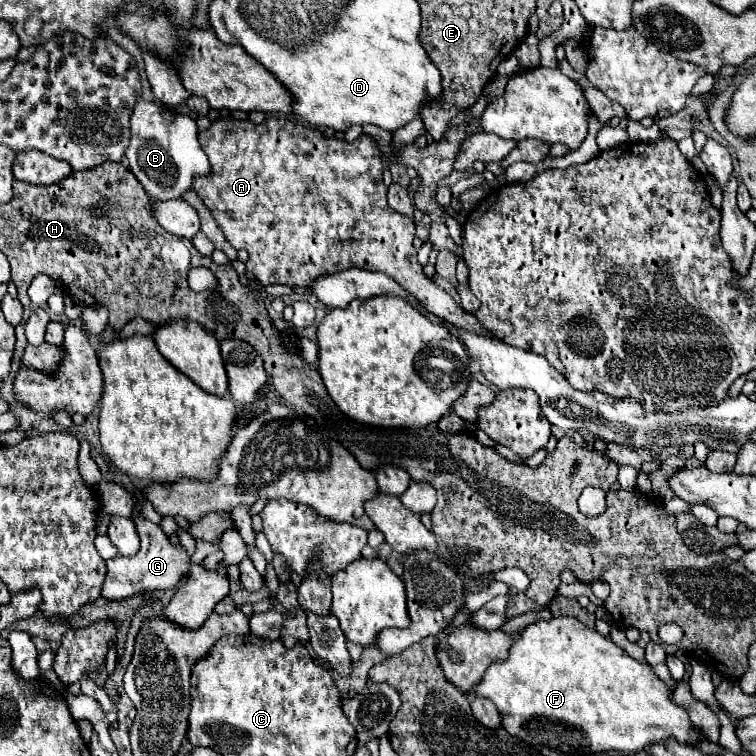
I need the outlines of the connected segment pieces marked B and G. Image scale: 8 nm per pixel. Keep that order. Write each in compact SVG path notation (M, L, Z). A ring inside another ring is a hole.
M137 100L131 116L131 144L125 152L131 172L143 184L151 200L181 198L193 186L195 176L209 176L209 160L197 140L197 124L187 114L169 112L159 102Z
M133 514L131 520L135 522L137 534L141 538L141 548L135 556L117 556L107 560L107 578L101 590L101 596L107 600L123 600L129 598L133 594L141 594L141 592L153 592L153 590L167 590L167 588L175 588L189 572L191 566L191 558L187 556L183 546L173 546L167 536L163 534L159 524L153 524L149 520L145 520L143 516Z

